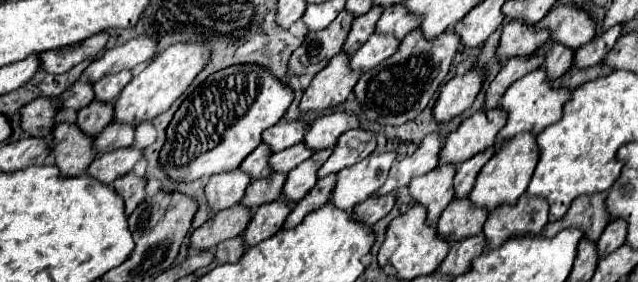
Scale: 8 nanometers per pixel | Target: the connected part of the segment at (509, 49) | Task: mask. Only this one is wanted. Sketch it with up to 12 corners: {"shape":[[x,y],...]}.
{"shape":[[522,21],[502,29],[498,59],[530,55],[548,39]]}

